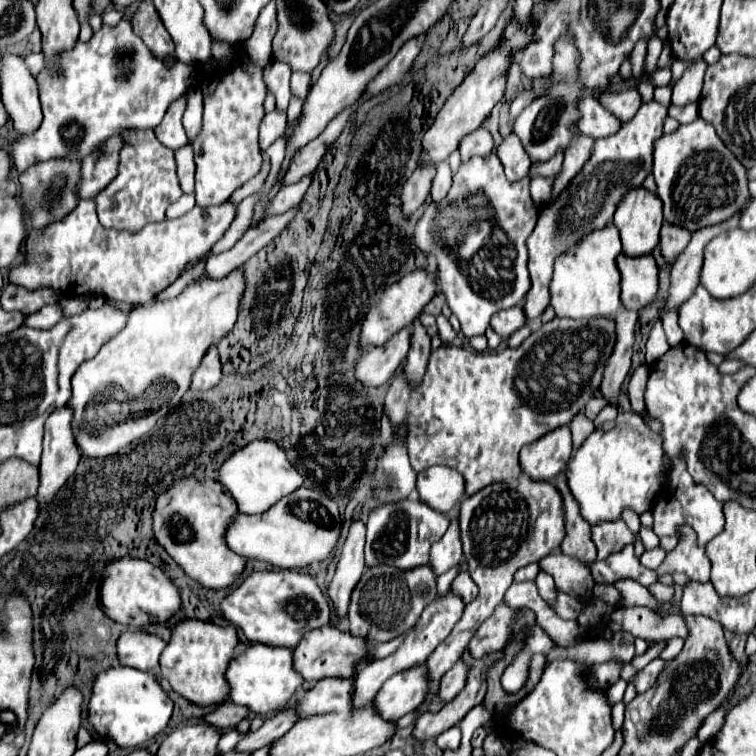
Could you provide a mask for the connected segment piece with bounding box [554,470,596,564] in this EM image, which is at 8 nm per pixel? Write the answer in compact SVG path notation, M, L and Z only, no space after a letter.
M564 470L556 476L554 486L562 492L562 506L564 506L564 520L566 520L566 536L560 544L560 552L590 564L596 560L596 546L590 540L590 524L580 516L580 508L574 496L570 496L572 492L566 484Z

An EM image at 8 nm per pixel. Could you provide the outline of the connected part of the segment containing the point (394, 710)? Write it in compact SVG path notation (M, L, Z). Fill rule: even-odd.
M420 664L388 678L388 682L372 700L372 706L382 718L398 720L416 710L426 700L428 692L428 668L426 664Z

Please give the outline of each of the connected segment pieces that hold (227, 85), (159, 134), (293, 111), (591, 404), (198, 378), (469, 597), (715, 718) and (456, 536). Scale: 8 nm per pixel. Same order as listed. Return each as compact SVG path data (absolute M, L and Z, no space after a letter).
M242 64L226 74L214 94L204 96L202 130L192 140L196 160L196 206L210 208L226 202L234 190L260 172L262 154L258 148L258 126L265 115L267 96L263 69L256 64Z
M184 98L176 100L176 104L168 108L164 120L154 130L156 138L170 150L178 150L190 142L182 128L182 112L184 112Z
M292 97L290 100L290 104L288 106L287 110L287 128L291 122L293 122L301 113L303 105L303 100L300 100L299 98Z
M592 398L587 403L584 413L588 419L593 421L604 406L606 406L606 400L603 398Z
M210 348L208 356L204 356L200 368L196 368L194 376L192 376L192 386L190 390L194 392L206 392L210 388L214 388L220 380L222 380L222 372L220 372L220 358L218 358L218 350Z
M460 572L460 574L456 576L456 580L452 582L452 590L458 592L466 604L470 604L470 602L476 598L476 584L474 584L474 580L468 576L468 572Z
M718 708L716 712L712 712L712 714L704 720L704 724L702 724L700 730L698 730L698 738L700 738L702 742L708 742L708 740L720 730L720 724L724 722L724 714L726 714L726 708Z
M458 508L454 510L452 524L450 524L448 532L430 550L430 566L432 566L436 576L440 576L440 574L448 572L450 568L458 566L460 560L462 560L462 544L460 544L460 530L458 530L456 514L458 514Z

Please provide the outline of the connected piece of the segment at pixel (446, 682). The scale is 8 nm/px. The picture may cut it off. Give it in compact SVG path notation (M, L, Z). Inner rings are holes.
M458 660L458 662L442 676L438 694L440 694L440 698L442 698L444 702L450 702L450 700L464 688L466 678L468 678L468 670L470 670L470 666L468 666L464 660Z

